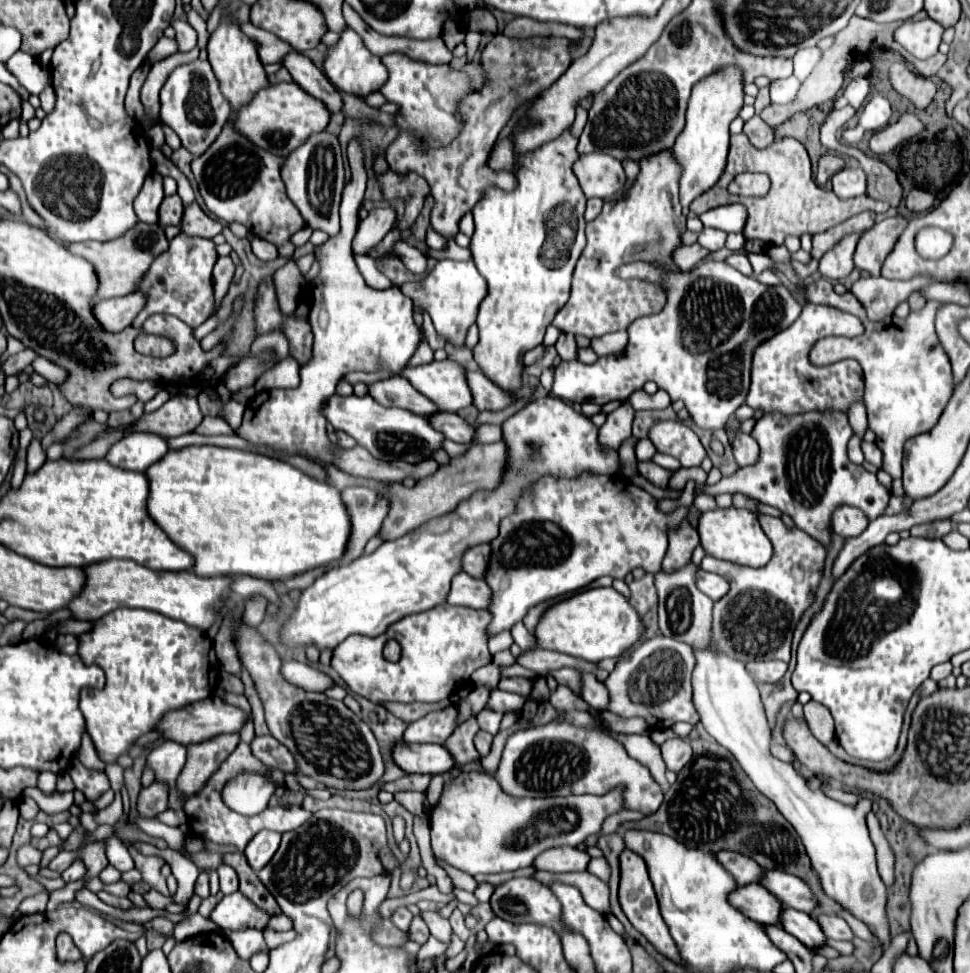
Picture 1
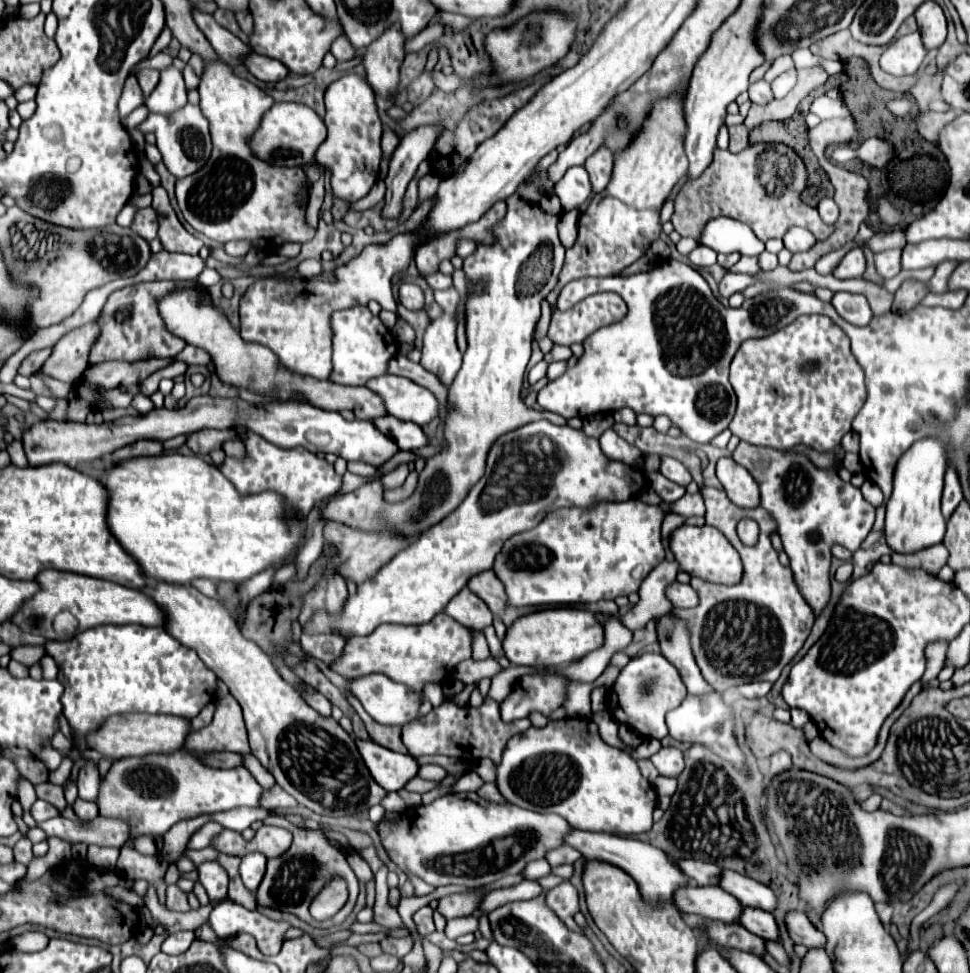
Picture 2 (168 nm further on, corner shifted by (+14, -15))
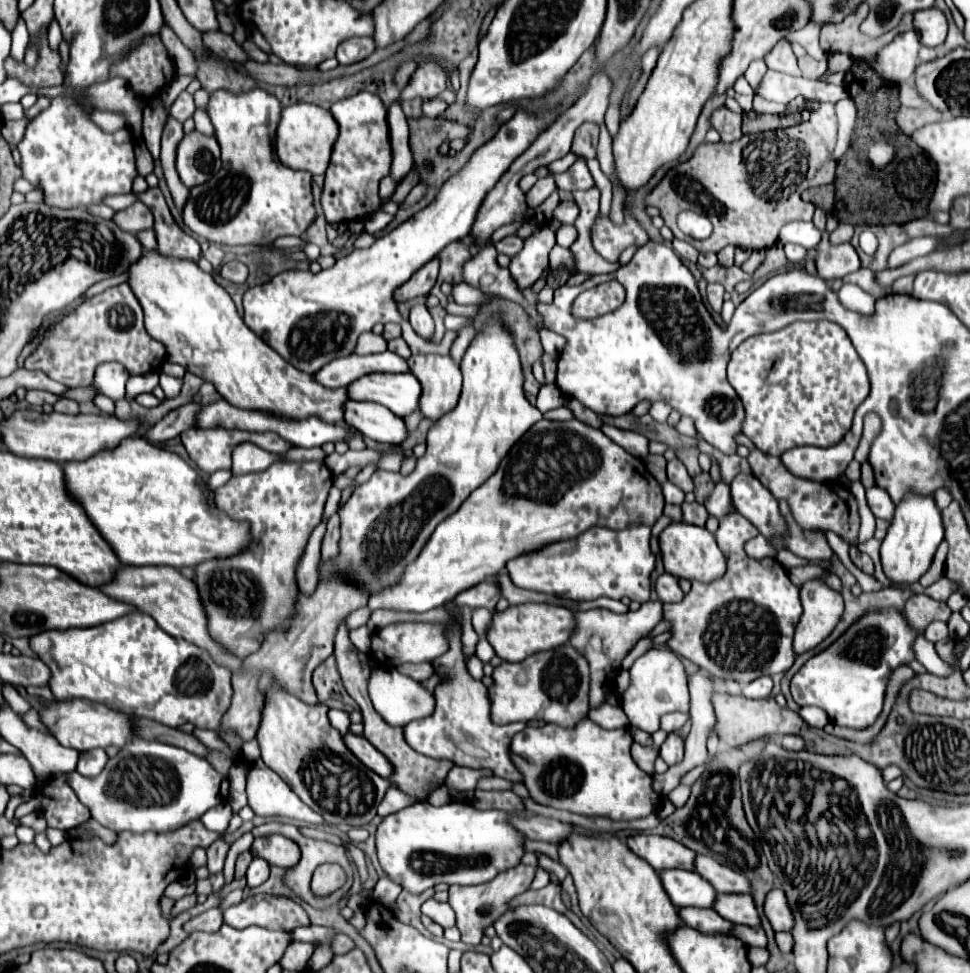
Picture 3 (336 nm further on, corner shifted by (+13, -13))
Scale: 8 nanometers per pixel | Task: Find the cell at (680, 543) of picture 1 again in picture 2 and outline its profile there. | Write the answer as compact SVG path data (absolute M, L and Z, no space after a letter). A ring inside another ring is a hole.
M663 559L641 583L639 589L639 597L641 601L621 617L621 623L625 623L625 627L629 629L639 629L645 627L649 619L657 619L659 615L665 615L667 611L671 611L671 603L665 595L665 589L669 587L669 583L675 581L679 571L679 563L667 561Z

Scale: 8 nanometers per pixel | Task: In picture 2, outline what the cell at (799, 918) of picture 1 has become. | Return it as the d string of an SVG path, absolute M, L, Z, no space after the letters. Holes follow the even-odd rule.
M745 907L743 913L741 913L739 923L741 923L747 931L751 931L751 933L763 937L765 941L781 941L781 937L779 937L779 927L777 927L773 915L767 913L767 911L759 911L759 909Z

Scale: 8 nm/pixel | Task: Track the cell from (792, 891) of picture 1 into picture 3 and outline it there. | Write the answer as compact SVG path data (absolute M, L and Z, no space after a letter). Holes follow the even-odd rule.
M696 855L694 871L698 871L700 877L716 889L716 893L750 893L750 881L742 873L720 865L708 855Z

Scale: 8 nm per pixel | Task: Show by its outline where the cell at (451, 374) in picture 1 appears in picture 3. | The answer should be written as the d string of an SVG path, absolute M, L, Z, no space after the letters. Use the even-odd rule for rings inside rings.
M370 373L346 389L350 389L350 399L380 403L398 417L416 411L422 393L420 381L412 373Z

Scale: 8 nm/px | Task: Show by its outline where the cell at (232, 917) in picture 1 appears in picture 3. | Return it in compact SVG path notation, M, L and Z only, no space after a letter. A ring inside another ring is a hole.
M258 893L242 903L224 911L224 923L234 929L258 925L272 931L294 931L296 927L310 925L306 911L296 901L282 895Z

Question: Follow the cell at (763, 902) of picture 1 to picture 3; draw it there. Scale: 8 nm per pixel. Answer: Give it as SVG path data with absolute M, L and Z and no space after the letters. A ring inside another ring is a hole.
M666 869L666 873L658 873L662 877L662 885L676 907L712 907L716 899L714 887L708 885L694 871Z

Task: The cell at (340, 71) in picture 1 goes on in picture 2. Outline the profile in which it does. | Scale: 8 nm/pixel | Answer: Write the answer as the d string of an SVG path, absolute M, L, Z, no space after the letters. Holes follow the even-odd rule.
M355 73L343 75L339 81L333 81L327 87L327 91L325 91L325 107L327 107L327 115L325 115L327 139L317 149L317 161L321 165L325 165L327 169L331 169L331 187L333 187L333 193L335 193L337 199L359 201L359 199L363 199L369 193L373 183L379 179L383 125L381 125L381 119L377 115L373 89L369 87L369 83L361 75L355 75Z

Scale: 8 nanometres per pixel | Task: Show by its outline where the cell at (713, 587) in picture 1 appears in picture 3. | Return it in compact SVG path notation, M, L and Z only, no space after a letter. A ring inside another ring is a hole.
M662 573L658 579L656 579L656 595L662 603L676 603L676 601L682 601L684 593L682 589L678 587L678 579L670 573Z

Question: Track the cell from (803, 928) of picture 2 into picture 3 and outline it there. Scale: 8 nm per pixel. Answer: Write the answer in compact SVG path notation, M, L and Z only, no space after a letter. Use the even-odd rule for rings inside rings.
M780 887L772 889L764 899L764 915L772 923L774 931L790 931L794 925L794 917L790 913L786 895Z

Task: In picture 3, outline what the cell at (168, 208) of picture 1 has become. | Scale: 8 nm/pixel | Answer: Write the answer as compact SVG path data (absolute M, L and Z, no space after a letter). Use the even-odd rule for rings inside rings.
M136 201L134 205L130 205L128 209L116 211L112 219L114 219L114 223L120 229L126 229L130 233L138 233L138 231L150 229L154 225L154 219L152 219L150 209L144 203L140 203L140 201Z

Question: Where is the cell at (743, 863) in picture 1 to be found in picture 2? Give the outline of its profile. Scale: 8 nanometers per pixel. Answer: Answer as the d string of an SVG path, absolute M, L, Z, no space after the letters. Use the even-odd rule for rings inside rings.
M683 859L677 861L677 865L681 867L681 871L691 877L695 881L695 885L699 887L713 887L719 885L721 873L723 869L713 865L713 863L703 863L703 861L695 861L695 859Z

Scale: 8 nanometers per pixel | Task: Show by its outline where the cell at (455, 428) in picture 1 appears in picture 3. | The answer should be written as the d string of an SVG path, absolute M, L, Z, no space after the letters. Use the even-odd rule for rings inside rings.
M346 401L344 421L358 429L364 437L380 443L402 443L406 439L406 425L400 417L378 403Z

